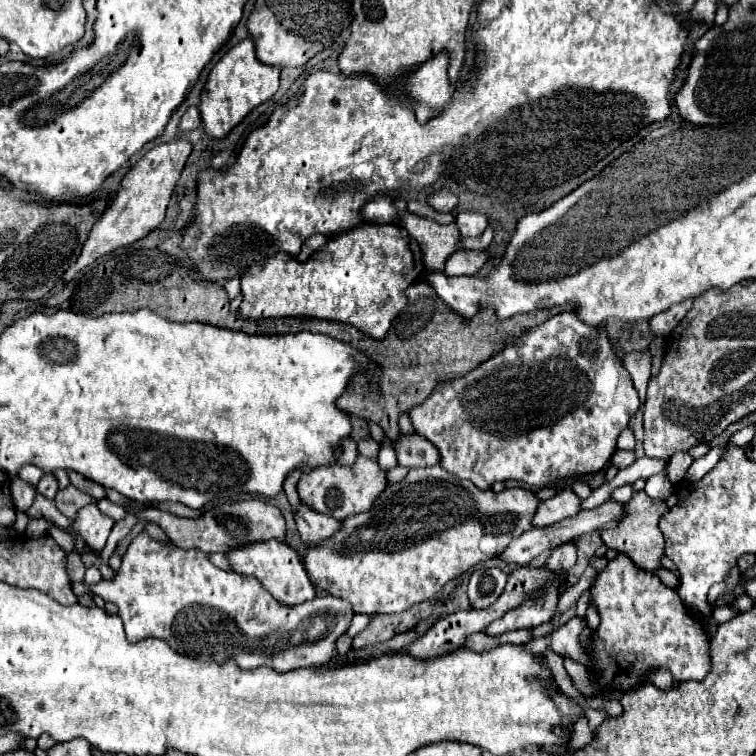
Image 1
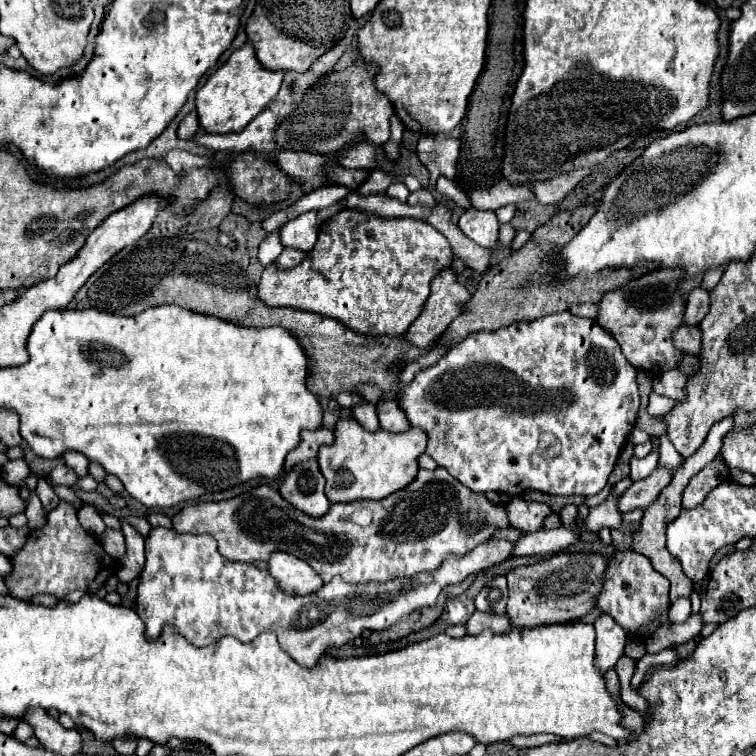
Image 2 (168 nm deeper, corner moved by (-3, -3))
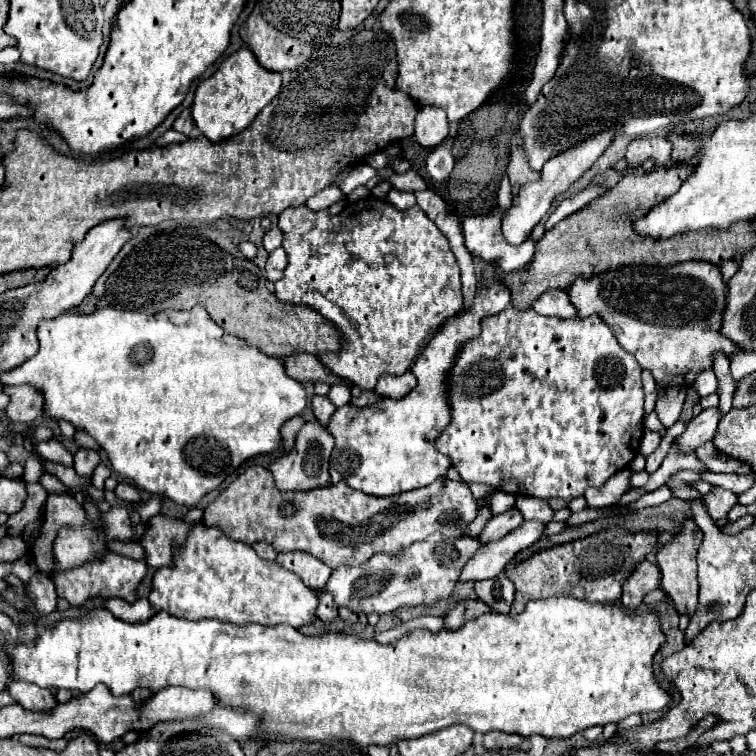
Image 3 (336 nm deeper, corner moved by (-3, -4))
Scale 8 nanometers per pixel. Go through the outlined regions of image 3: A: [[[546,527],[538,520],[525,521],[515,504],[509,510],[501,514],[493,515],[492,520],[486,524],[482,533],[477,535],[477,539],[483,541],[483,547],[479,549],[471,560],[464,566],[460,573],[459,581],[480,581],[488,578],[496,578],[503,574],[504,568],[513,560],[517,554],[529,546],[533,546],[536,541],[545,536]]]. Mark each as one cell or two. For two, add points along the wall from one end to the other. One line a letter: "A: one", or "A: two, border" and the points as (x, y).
A: two, border (524, 520), (513, 530), (508, 531), (494, 541), (488, 541), (483, 544)

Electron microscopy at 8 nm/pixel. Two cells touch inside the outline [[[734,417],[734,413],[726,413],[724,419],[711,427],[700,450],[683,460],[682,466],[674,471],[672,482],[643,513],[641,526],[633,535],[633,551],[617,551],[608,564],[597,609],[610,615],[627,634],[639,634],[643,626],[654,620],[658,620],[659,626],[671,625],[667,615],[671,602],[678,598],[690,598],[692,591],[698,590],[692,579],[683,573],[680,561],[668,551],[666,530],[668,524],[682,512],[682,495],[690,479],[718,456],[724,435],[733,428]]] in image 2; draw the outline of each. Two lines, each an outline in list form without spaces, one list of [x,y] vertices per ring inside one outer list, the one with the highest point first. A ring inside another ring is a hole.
[[[726,413],[726,417],[721,419],[721,421],[716,422],[715,426],[711,427],[708,432],[706,442],[700,447],[700,450],[694,455],[685,458],[683,464],[678,470],[674,471],[672,476],[672,482],[668,486],[664,487],[664,490],[658,495],[656,501],[651,503],[651,506],[645,510],[643,513],[643,518],[641,520],[641,526],[639,530],[633,535],[633,551],[641,553],[646,556],[647,559],[652,563],[654,569],[668,578],[671,585],[669,592],[670,601],[673,602],[678,598],[690,598],[692,591],[698,590],[692,579],[683,573],[680,561],[676,560],[676,557],[668,551],[666,530],[668,524],[672,523],[672,520],[677,519],[678,515],[682,512],[681,500],[684,489],[688,486],[688,483],[694,475],[697,475],[700,470],[708,466],[714,457],[718,456],[721,448],[722,439],[724,435],[728,433],[730,428],[733,428],[734,424],[734,413]]]
[[[632,550],[617,551],[608,564],[604,578],[597,609],[610,615],[627,634],[639,634],[643,626],[654,620],[658,620],[659,626],[671,625],[667,615],[671,604],[671,585],[667,577],[654,569],[646,556]]]

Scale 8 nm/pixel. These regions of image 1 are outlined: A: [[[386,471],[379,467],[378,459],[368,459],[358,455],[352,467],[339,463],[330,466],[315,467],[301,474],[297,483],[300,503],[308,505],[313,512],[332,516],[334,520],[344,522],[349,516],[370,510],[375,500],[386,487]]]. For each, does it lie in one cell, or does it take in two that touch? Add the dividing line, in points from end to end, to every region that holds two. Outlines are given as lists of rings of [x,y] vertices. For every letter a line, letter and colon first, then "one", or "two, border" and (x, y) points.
A: one

